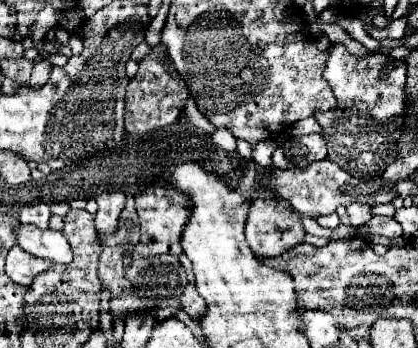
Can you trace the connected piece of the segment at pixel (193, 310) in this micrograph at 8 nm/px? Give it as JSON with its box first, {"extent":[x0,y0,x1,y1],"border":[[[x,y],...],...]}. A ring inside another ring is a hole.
{"extent":[181,285,205,321],"border":[[[187,285],[185,291],[183,291],[183,297],[181,297],[181,303],[183,303],[183,311],[193,317],[195,321],[201,319],[201,315],[205,313],[205,305],[203,305],[203,299],[201,295],[197,295],[195,291],[195,285]]]}

